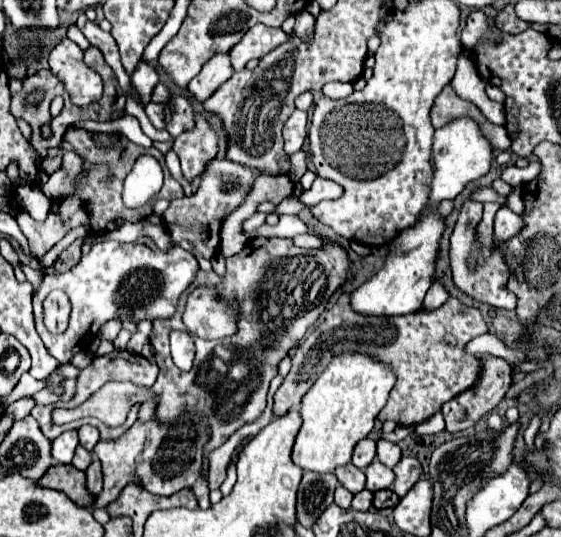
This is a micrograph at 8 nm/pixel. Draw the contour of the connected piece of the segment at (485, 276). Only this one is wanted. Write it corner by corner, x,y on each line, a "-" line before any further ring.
466,200
460,208
458,222
454,226
452,238
450,238
450,266
452,266
452,280
454,286
468,294
472,300
494,306
494,308
504,308
504,310
514,310
516,308
516,296
506,288
508,282
508,266
498,252
498,248
488,250
488,248
476,248
474,244
474,228
480,222
482,216
482,202

